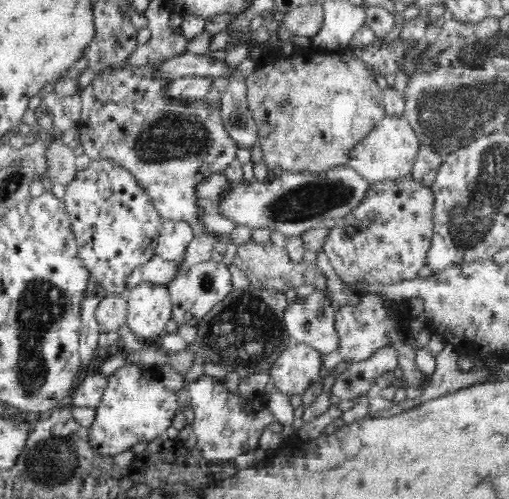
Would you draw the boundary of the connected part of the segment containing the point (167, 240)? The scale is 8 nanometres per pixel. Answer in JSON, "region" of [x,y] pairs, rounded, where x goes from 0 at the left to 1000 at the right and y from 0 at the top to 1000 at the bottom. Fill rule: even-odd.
{"region":[[[316,439],[306,479],[305,511],[330,523],[360,519],[369,489],[381,475],[371,443]]]}

